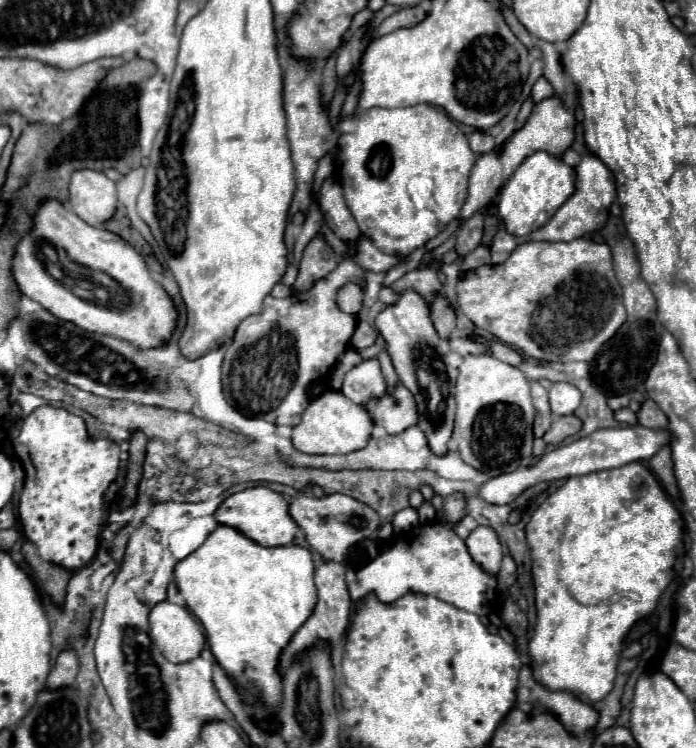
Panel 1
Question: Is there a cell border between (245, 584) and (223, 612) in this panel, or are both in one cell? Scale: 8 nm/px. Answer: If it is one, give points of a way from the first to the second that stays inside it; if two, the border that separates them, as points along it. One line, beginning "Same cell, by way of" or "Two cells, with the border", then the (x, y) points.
Same cell, by way of (229, 614)

